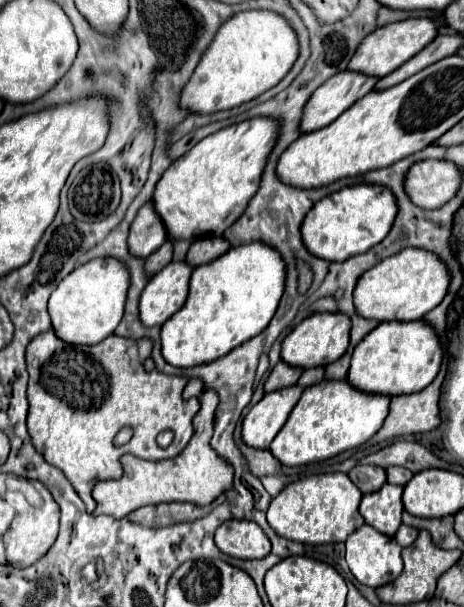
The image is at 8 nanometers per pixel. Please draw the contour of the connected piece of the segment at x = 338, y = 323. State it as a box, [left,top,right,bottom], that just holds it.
[282,314,348,368]

